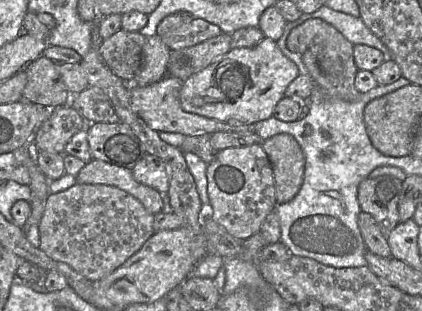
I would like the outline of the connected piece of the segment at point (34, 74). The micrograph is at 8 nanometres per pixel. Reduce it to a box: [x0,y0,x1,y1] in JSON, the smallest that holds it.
[23,56,73,108]

